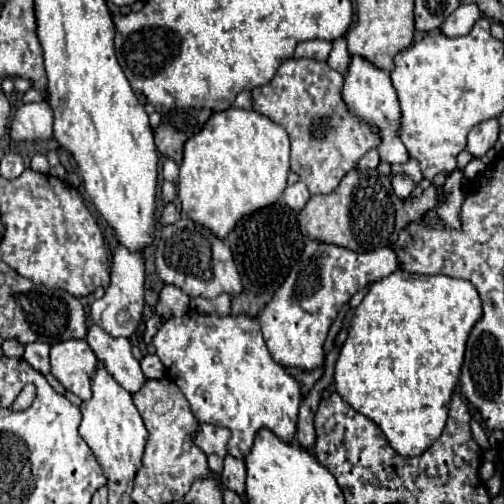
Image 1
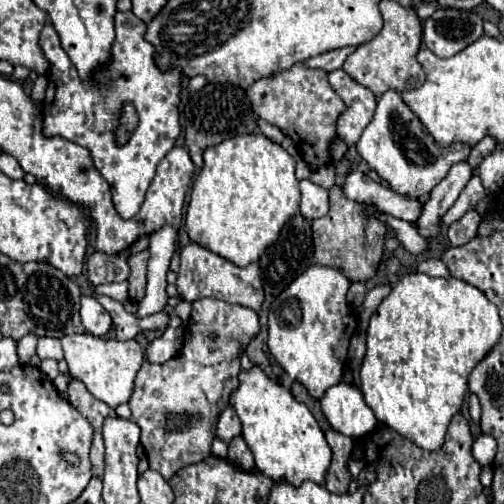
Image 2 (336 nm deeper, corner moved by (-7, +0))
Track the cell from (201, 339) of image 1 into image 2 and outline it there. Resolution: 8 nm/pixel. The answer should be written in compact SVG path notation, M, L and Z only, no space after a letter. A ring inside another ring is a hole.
M254 366L250 372L240 374L240 386L232 394L230 404L242 422L242 436L254 454L256 468L264 476L274 482L292 482L292 486L300 486L300 482L306 480L324 484L332 450L312 412L298 402L288 388L276 384Z

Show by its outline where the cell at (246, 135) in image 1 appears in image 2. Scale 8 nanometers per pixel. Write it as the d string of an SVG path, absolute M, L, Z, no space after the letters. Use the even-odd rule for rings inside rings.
M260 132L234 136L218 146L206 148L204 168L200 170L192 186L192 196L186 210L184 224L190 240L230 260L236 266L248 266L252 262L258 262L266 248L278 240L282 226L298 212L300 190L298 180L294 176L294 166L294 158L280 144L270 142Z

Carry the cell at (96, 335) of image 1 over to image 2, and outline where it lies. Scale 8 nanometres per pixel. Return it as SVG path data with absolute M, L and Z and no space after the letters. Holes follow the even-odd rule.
M94 296L80 298L80 318L84 328L94 336L104 336L112 328L110 314L102 308L102 304Z

